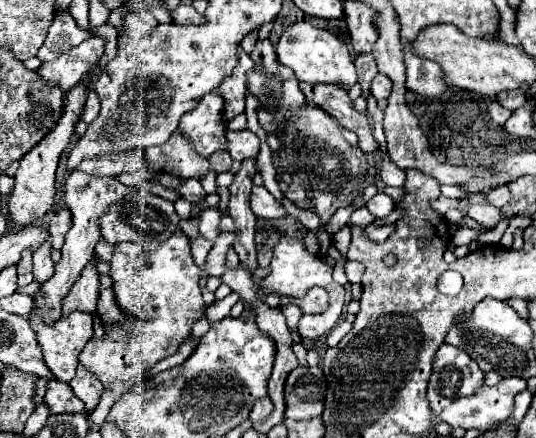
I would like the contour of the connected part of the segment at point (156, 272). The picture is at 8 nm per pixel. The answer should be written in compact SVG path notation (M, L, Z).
M177 229L165 243L119 243L115 245L109 265L115 303L119 305L119 309L123 309L123 313L135 315L139 319L139 325L135 325L133 331L125 335L125 341L111 341L107 339L107 333L97 339L91 339L79 355L79 365L91 371L105 387L113 381L141 381L155 363L173 355L183 343L183 339L191 335L191 327L199 319L199 309L203 305L203 295L199 287L201 269L195 265L189 237L181 229Z

